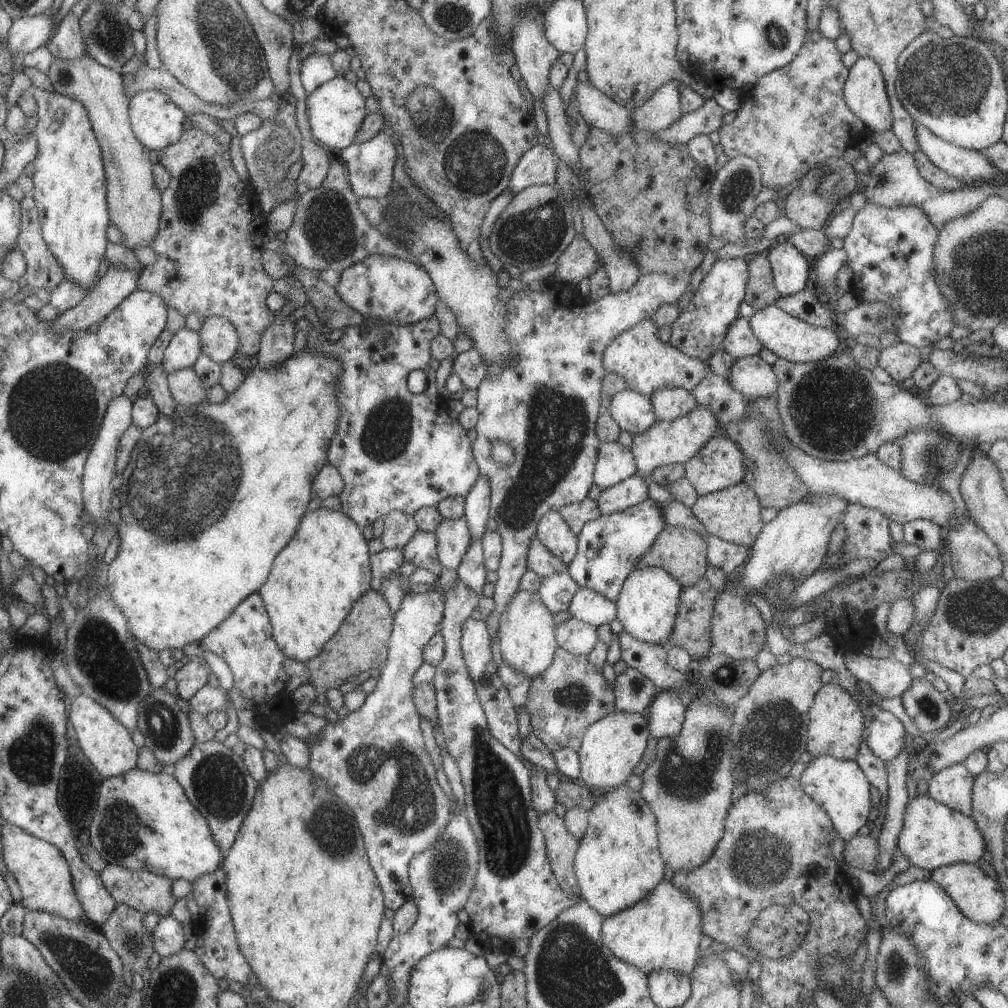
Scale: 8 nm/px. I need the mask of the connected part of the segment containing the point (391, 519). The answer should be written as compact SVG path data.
M392 510L381 517L383 530L381 542L384 549L400 549L409 542L413 533L418 529L412 515L398 510Z

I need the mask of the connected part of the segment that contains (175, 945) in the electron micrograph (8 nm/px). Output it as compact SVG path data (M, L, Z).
M171 915L161 917L150 932L152 947L160 957L166 957L184 948L184 932L181 923Z

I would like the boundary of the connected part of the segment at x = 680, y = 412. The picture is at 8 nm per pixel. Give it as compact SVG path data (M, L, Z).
M662 388L649 396L657 421L670 421L686 415L697 405L694 396L684 388Z

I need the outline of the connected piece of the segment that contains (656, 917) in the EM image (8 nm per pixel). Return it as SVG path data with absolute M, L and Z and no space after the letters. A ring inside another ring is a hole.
M661 879L643 899L604 917L600 938L613 956L635 965L645 974L667 969L688 976L701 954L697 949L701 929L702 914L696 900L680 891L672 880Z

